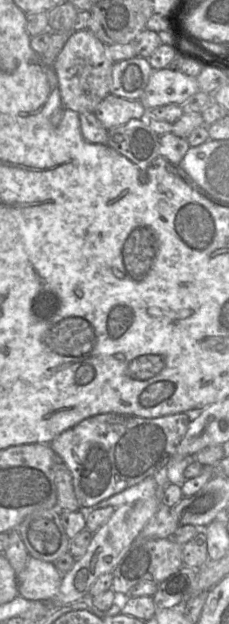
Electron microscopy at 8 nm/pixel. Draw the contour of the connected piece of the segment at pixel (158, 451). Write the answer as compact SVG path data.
M186 412L157 418L98 414L66 429L50 443L72 477L80 510L92 511L94 505L153 475L175 455L184 437L190 419Z

